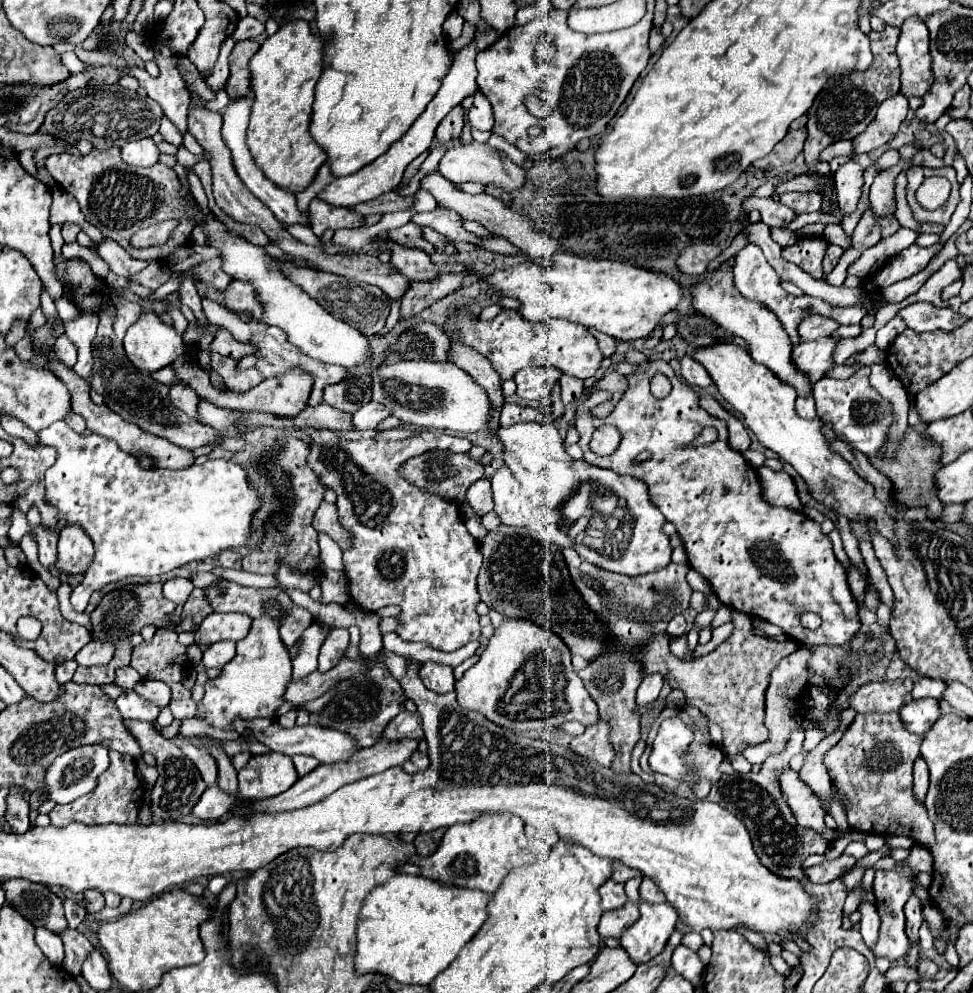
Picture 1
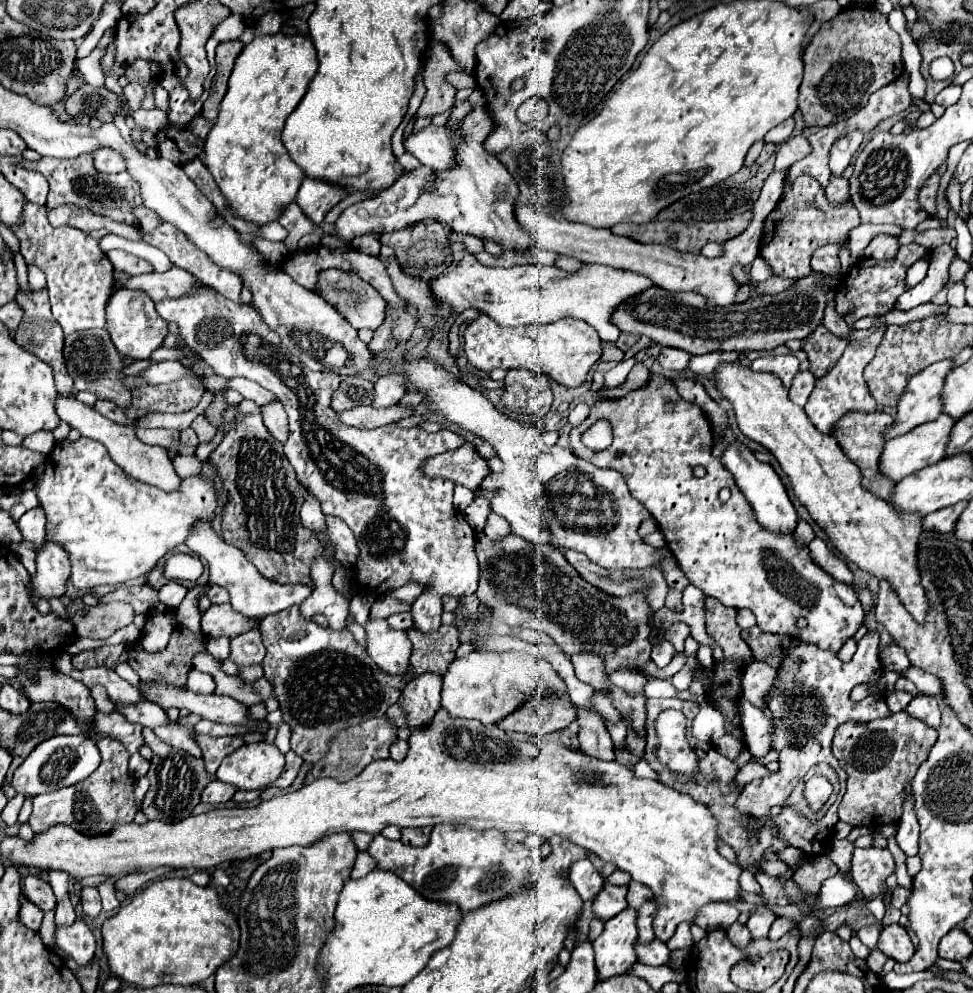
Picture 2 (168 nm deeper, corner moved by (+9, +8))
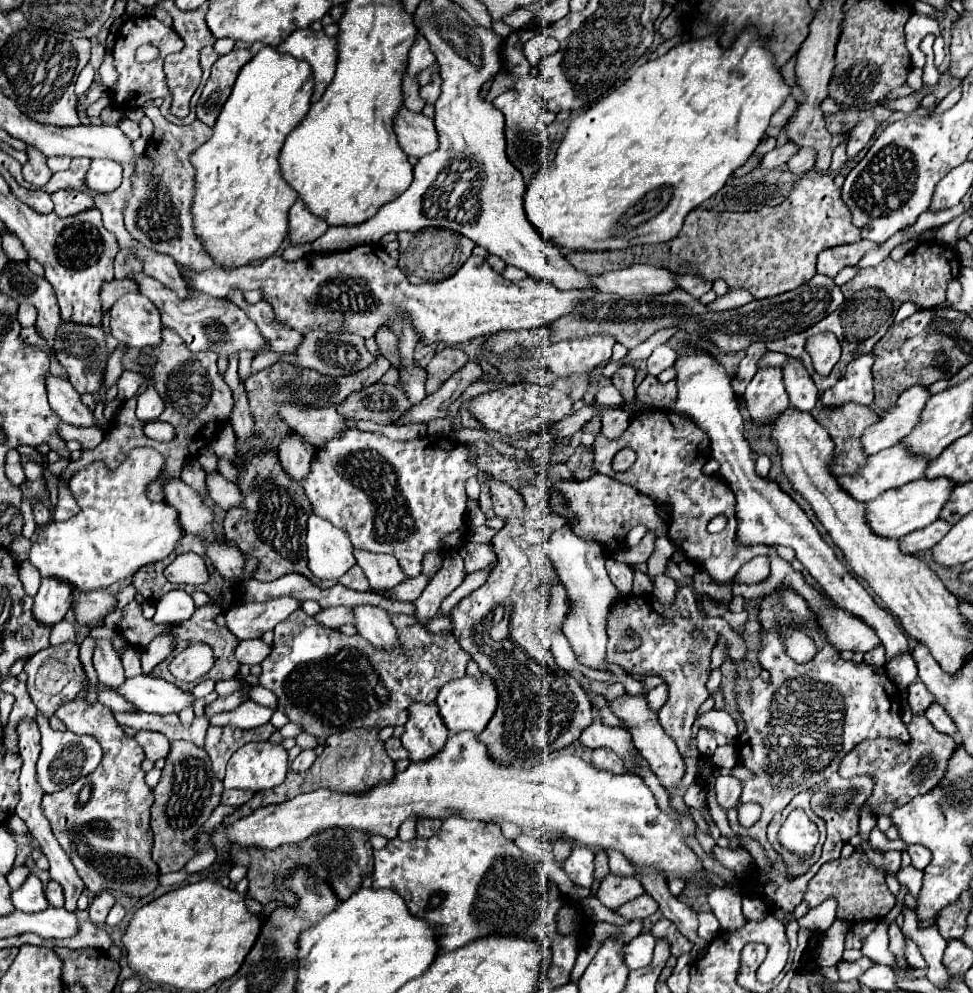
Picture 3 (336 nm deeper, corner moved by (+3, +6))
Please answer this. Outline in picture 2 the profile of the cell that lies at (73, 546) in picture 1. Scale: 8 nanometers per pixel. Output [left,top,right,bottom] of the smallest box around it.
[34,543,70,597]

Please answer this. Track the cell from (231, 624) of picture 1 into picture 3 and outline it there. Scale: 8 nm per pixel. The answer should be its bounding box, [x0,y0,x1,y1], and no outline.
[226,597,300,639]

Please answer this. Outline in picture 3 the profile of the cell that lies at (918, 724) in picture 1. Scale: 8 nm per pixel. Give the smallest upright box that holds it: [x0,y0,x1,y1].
[924,703,956,735]

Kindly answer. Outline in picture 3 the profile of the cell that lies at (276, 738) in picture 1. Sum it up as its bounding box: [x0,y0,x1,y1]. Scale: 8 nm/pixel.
[114,675,194,713]

